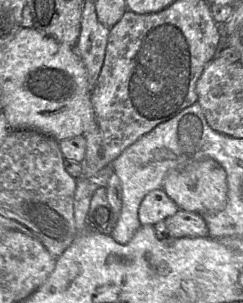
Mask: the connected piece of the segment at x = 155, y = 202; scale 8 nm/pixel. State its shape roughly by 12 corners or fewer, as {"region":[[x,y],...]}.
{"region":[[162,189],[143,198],[138,219],[154,226],[179,210]]}

